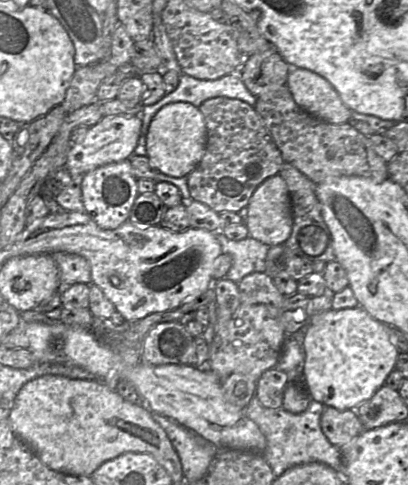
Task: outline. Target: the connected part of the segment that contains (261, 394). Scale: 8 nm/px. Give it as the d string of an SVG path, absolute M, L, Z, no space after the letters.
M276 367L268 369L257 381L256 396L267 408L281 408L288 383L289 376L286 372Z

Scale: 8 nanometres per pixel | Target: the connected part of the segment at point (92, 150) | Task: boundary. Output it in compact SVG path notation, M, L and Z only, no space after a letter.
M141 115L137 116L113 116L113 117L103 117L102 120L95 126L90 127L84 140L79 144L74 144L71 146L67 153L65 169L71 173L83 174L108 165L112 163L118 163L122 161L130 160L134 155L135 148L138 145L140 138L142 126Z

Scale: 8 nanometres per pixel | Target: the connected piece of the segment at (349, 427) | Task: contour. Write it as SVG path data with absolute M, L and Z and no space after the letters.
M330 406L321 415L321 428L329 441L339 448L347 446L365 430L355 410Z

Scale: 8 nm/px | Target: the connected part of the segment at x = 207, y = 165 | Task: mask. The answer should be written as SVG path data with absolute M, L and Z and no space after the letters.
M215 97L206 100L199 109L205 118L207 143L202 160L188 175L191 198L217 213L238 213L249 204L260 184L280 173L285 161L264 120L250 104Z

